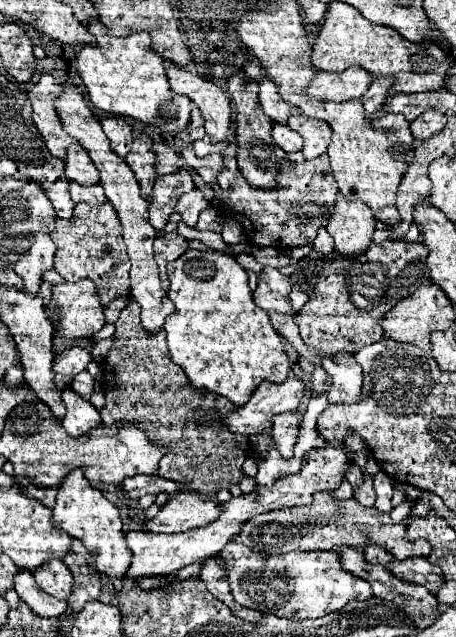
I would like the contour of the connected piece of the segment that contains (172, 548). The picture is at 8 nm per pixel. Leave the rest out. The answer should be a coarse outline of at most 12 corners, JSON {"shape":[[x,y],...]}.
{"shape":[[341,443],[299,473],[221,503],[207,527],[127,533],[127,577],[169,575],[219,553],[255,515],[309,505],[349,467]]}

